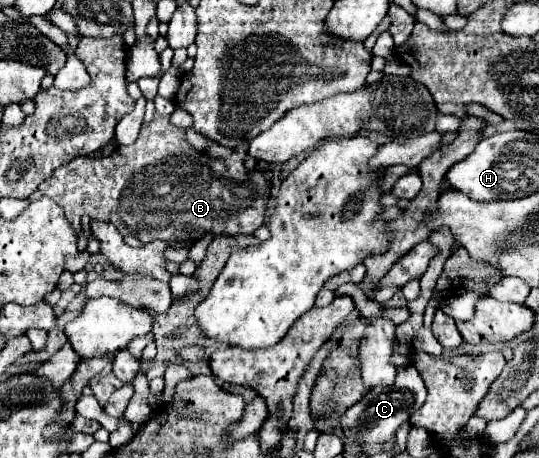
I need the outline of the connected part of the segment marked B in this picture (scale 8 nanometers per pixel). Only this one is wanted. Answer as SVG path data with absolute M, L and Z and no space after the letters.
M155 115L149 125L143 125L137 141L129 147L119 147L113 155L105 159L77 157L53 171L49 179L39 185L39 191L55 199L67 213L69 221L79 227L81 217L89 215L97 221L115 225L123 237L129 233L141 243L155 239L167 241L169 247L191 247L203 235L253 235L257 227L263 225L267 199L269 199L269 179L261 171L237 171L237 155L227 159L211 159L207 155L195 153L185 139L183 129L175 129L169 117Z

